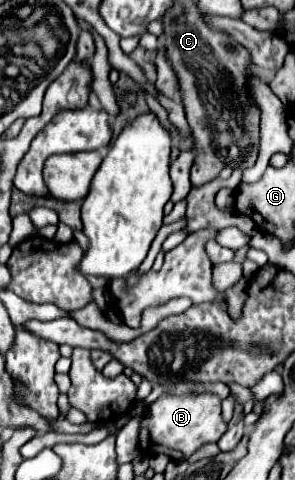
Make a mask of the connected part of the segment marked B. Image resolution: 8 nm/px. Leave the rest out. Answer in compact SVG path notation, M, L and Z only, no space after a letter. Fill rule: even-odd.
M189 393L189 395L161 395L149 405L139 425L139 447L167 447L167 455L175 461L187 461L199 447L217 443L227 429L221 415L221 399L215 393Z

